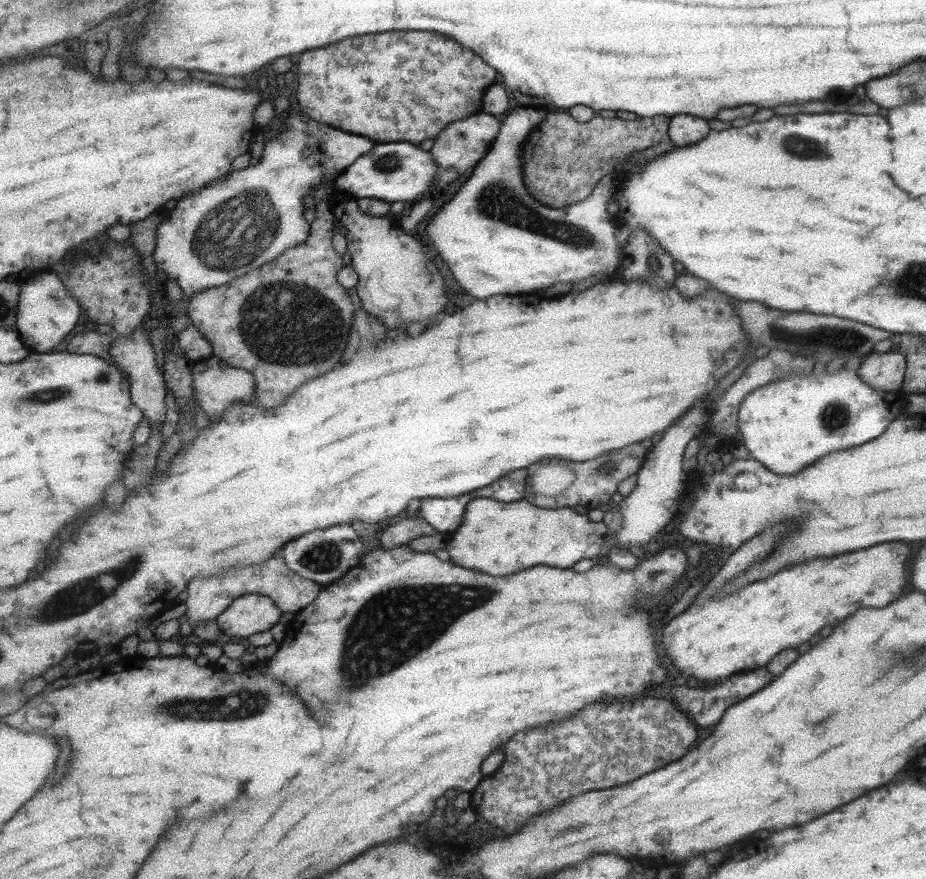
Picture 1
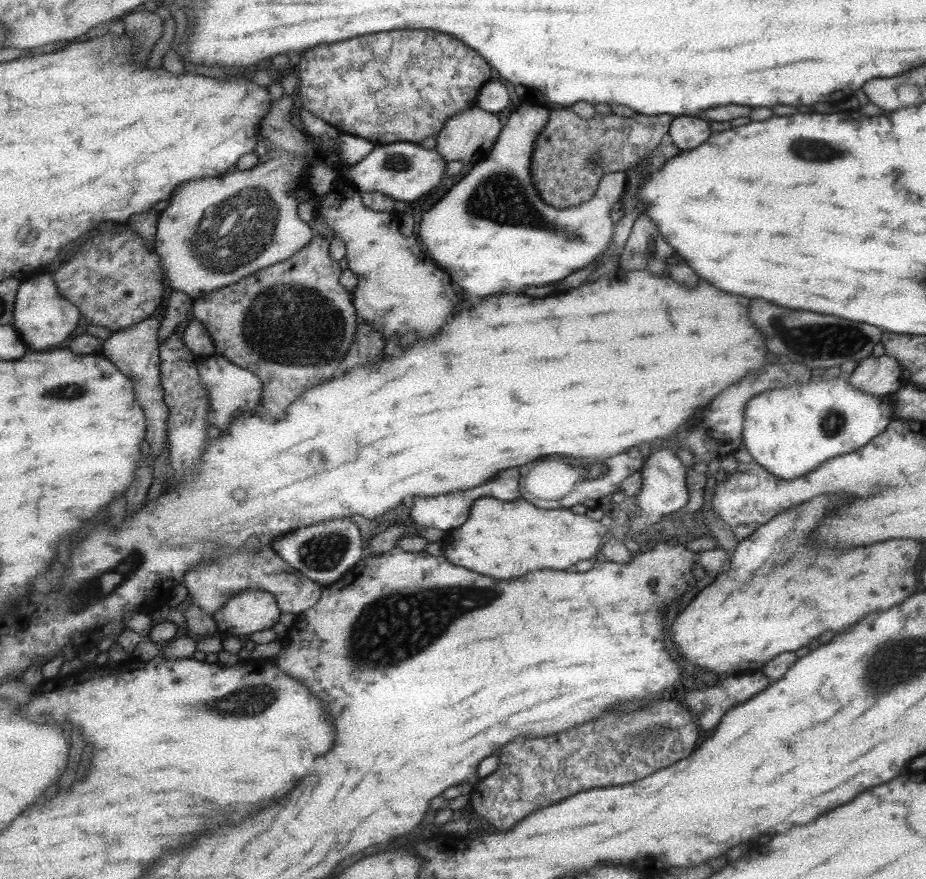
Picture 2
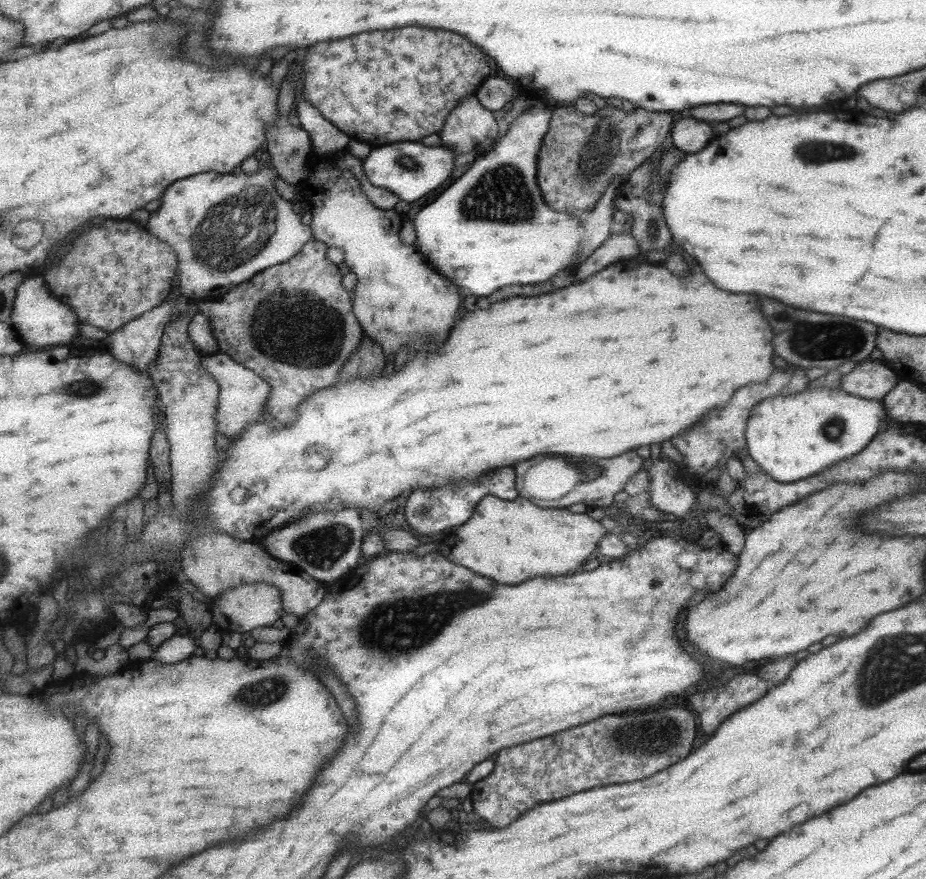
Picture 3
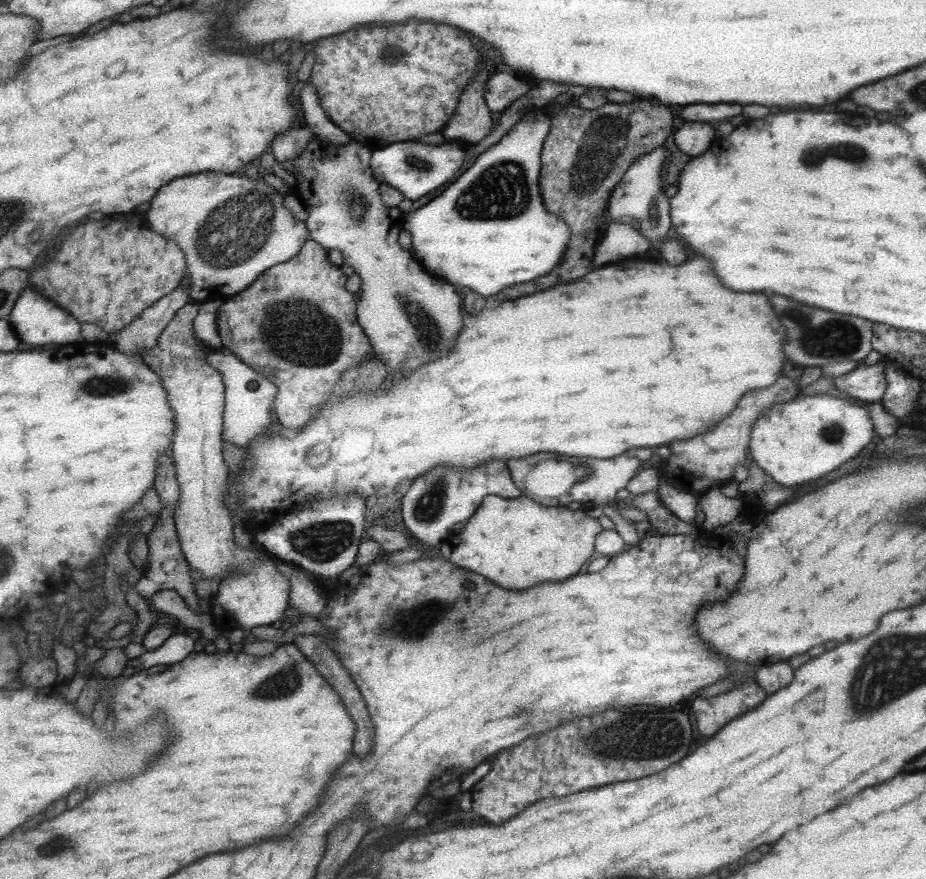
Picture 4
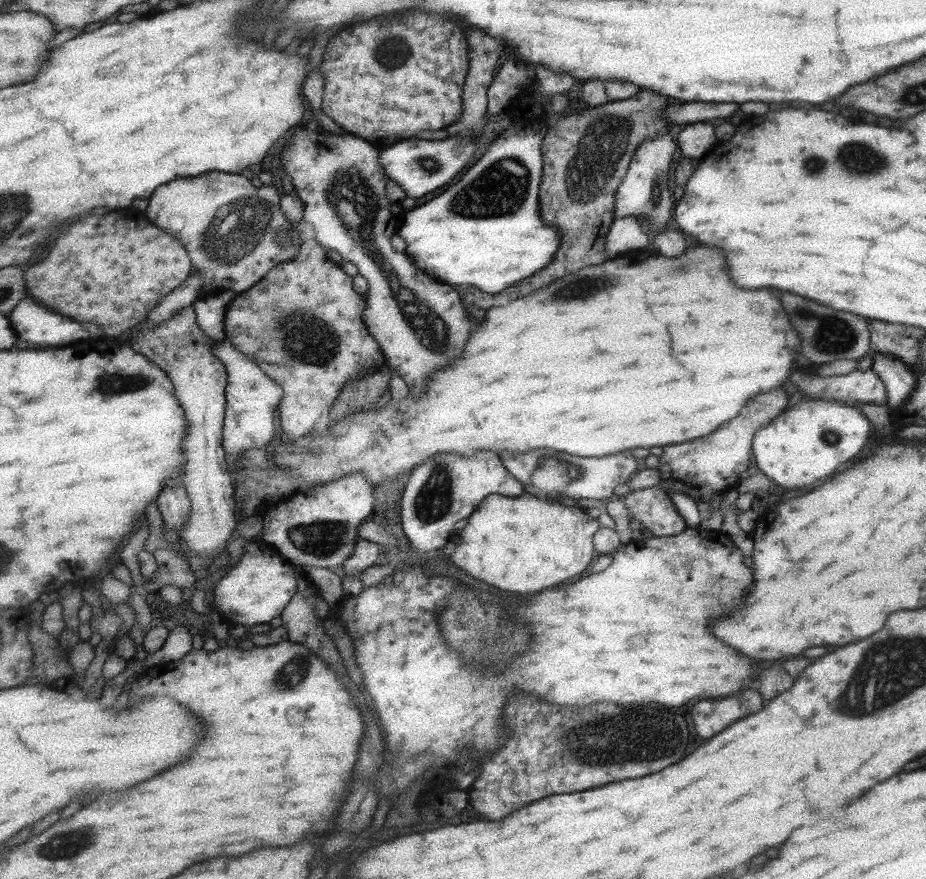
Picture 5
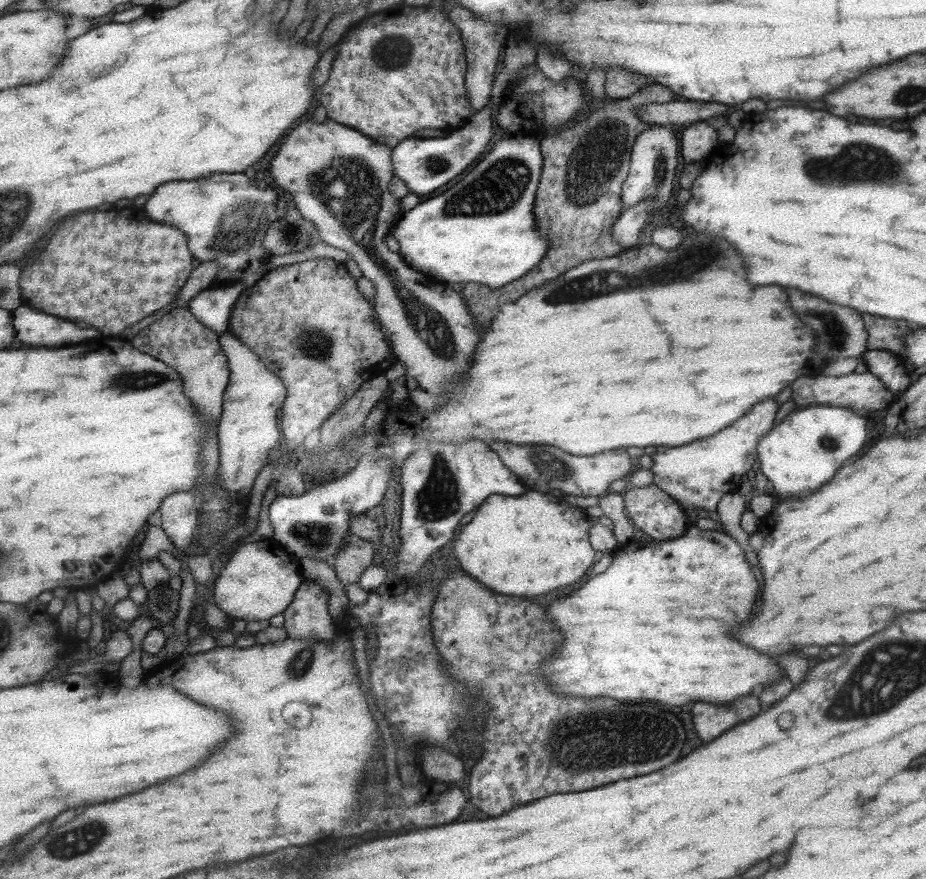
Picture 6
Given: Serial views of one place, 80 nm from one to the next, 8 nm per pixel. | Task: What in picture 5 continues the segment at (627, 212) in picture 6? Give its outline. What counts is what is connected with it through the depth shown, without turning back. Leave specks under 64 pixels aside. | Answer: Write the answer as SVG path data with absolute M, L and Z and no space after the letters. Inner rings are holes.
M635 215L624 216L614 220L606 241L606 255L612 259L624 252L647 246L647 235L642 219Z

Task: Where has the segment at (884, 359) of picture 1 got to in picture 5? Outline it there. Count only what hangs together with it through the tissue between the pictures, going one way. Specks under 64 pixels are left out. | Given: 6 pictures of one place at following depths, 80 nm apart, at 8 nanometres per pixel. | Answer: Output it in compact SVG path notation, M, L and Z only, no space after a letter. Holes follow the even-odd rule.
M855 369L849 374L843 376L822 376L809 378L793 374L791 382L795 388L803 394L802 400L829 400L843 402L843 404L875 404L883 406L886 404L886 393L884 383L880 381L879 375L872 370L865 371ZM817 394L817 396L815 396Z

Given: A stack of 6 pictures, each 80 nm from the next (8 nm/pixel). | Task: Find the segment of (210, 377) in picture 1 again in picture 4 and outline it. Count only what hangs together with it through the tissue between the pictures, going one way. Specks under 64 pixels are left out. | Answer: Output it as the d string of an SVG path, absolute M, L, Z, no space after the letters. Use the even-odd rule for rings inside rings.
M225 346L208 356L211 366L221 371L226 384L226 411L224 414L224 441L238 448L251 446L256 438L271 426L271 412L279 394L278 386L260 371L243 362L232 350Z

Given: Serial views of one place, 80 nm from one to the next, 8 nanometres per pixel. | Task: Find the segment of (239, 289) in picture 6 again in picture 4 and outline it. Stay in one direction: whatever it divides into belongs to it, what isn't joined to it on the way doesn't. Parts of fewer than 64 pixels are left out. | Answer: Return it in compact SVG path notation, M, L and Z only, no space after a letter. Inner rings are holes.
M229 297L217 298L214 301L207 301L200 306L200 313L196 318L196 337L200 343L210 349L211 352L224 347L224 338L220 333L218 323L218 312L223 302Z

